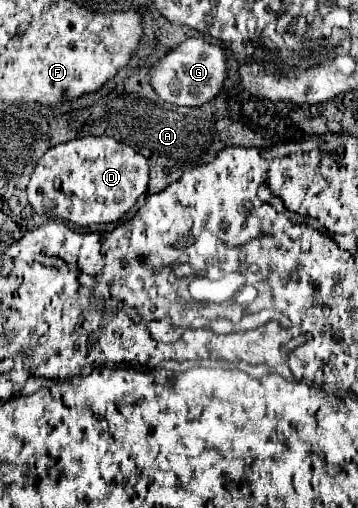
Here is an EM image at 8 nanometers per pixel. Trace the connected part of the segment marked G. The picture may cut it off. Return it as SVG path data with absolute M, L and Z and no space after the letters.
M190 38L182 42L176 50L166 54L152 70L150 82L156 94L176 106L202 106L204 102L218 96L226 82L226 52L218 44L210 44L204 38Z

